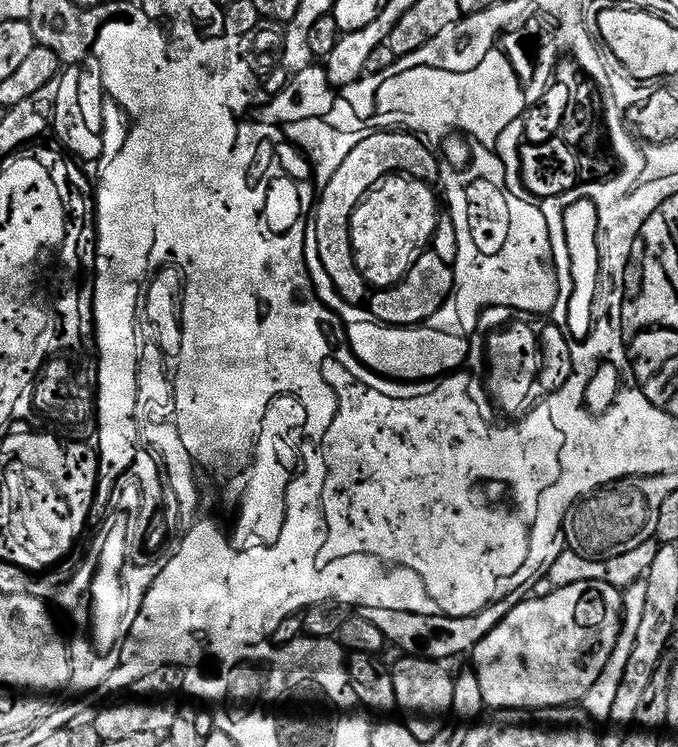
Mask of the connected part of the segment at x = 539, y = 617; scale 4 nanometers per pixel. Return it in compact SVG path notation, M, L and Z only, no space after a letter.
M583 580L574 582L570 586L552 588L545 596L536 596L533 600L521 599L520 604L514 606L514 610L510 610L510 614L506 614L506 618L502 618L502 622L498 622L498 626L494 626L494 630L490 630L490 634L486 634L484 640L479 640L470 653L473 664L471 667L474 669L476 677L482 682L482 698L485 705L492 710L501 708L566 708L579 705L583 701L584 695L590 690L590 686L594 686L594 682L598 682L602 670L606 670L606 662L610 662L610 654L614 654L614 646L618 642L620 627L623 624L624 597L621 589L617 588L615 584L609 584L607 580Z

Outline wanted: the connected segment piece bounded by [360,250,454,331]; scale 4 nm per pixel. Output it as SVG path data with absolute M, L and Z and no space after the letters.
M433 250L422 252L396 287L377 291L375 294L368 283L360 283L360 288L367 288L364 292L364 312L372 316L372 325L390 330L414 330L416 324L429 320L438 309L443 306L452 295L454 288L453 265L443 262Z

